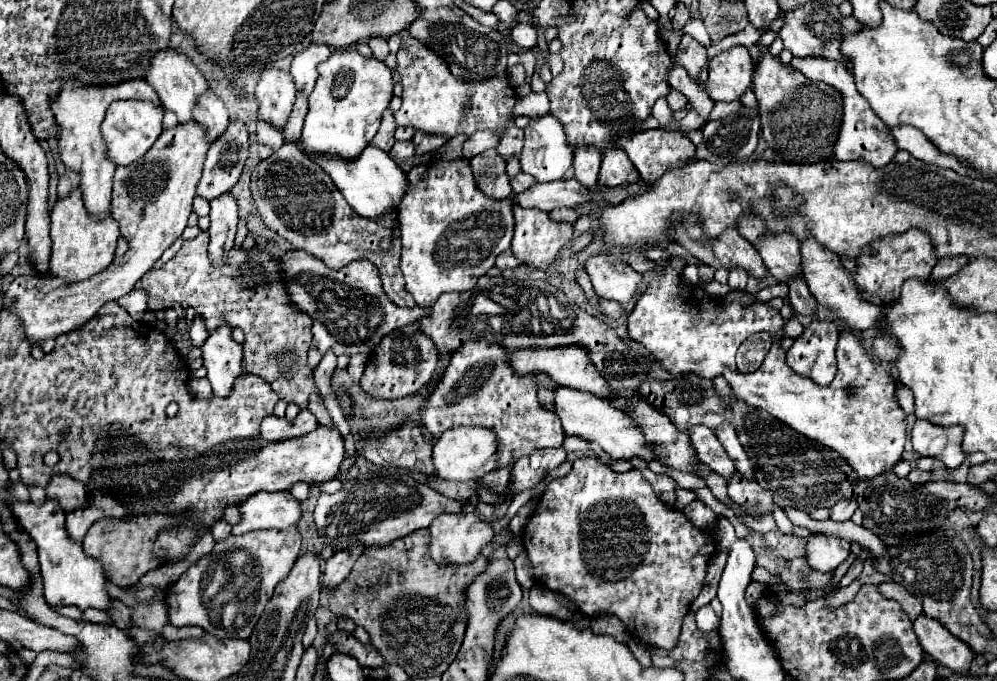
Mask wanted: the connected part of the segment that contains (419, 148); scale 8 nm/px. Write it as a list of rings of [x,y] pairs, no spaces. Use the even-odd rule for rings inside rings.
[[[415,132],[413,136],[413,144],[415,144],[415,156],[423,158],[427,154],[431,154],[433,150],[437,150],[439,146],[443,146],[447,140],[441,136],[427,136],[423,132]]]

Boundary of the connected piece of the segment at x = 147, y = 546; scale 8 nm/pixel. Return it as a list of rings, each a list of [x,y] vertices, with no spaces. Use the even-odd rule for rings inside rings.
[[[147,514],[147,516],[131,516],[131,518],[105,518],[97,520],[83,540],[83,552],[101,562],[103,572],[109,582],[117,586],[135,584],[145,572],[157,568],[161,564],[159,558],[153,556],[153,542],[161,528],[173,528],[177,522],[165,514]]]

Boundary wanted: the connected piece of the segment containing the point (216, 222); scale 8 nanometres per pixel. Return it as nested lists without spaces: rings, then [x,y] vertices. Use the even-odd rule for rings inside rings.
[[[227,192],[211,200],[211,228],[209,228],[209,258],[213,264],[223,264],[233,248],[237,232],[237,204]]]

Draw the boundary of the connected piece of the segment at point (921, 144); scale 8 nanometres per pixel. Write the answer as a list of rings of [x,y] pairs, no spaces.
[[[903,126],[903,128],[893,128],[893,138],[897,142],[899,148],[907,150],[913,158],[919,158],[927,164],[937,164],[941,168],[951,168],[963,176],[971,176],[971,178],[981,178],[977,176],[975,170],[971,170],[969,166],[965,164],[959,164],[953,156],[947,156],[947,154],[941,154],[927,138],[923,132],[915,130],[915,128],[909,128],[909,126]]]

